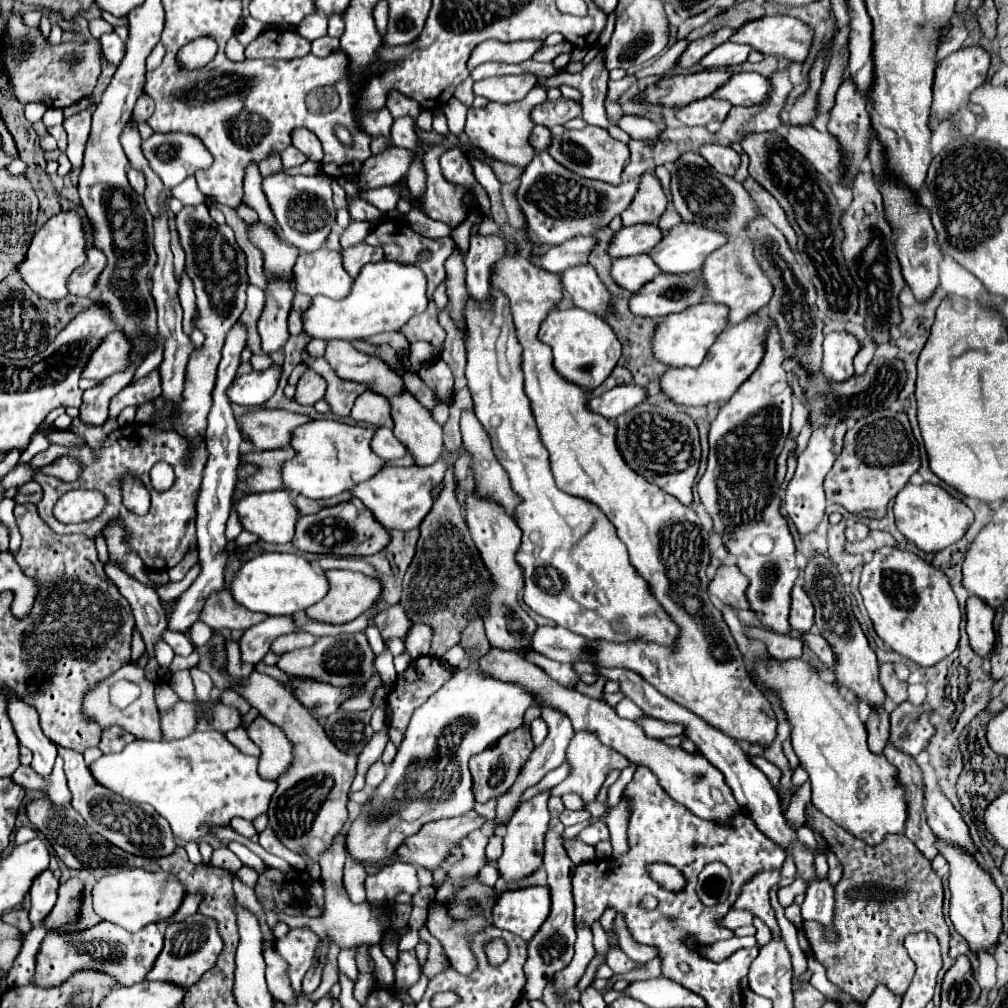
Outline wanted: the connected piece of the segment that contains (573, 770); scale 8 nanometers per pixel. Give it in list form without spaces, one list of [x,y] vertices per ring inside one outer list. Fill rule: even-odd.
[[[576,732],[574,734],[574,738],[570,740],[570,748],[566,750],[566,762],[570,764],[570,776],[566,776],[564,782],[560,782],[550,789],[550,795],[562,797],[566,792],[578,792],[582,796],[584,804],[592,802],[596,798],[596,792],[602,786],[608,770],[612,770],[612,768],[622,770],[630,766],[630,762],[622,754],[614,752],[612,748],[606,748],[598,740],[598,736],[590,736],[590,732]]]

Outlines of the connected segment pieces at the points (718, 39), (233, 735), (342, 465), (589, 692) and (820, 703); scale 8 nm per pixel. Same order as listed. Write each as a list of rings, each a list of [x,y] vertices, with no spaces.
[[[720,28],[718,32],[712,32],[710,36],[704,36],[700,40],[694,40],[688,44],[686,52],[682,52],[682,56],[678,58],[678,64],[680,68],[690,68],[692,64],[700,62],[700,58],[704,58],[712,48],[720,46],[722,42],[726,42],[728,38],[732,36],[732,30],[730,28]]]
[[[236,728],[236,730],[230,730],[228,734],[226,734],[226,738],[234,744],[234,746],[238,746],[244,754],[252,754],[252,756],[258,756],[260,754],[260,748],[248,738],[248,734],[246,734],[246,728]]]
[[[326,418],[310,420],[298,426],[290,438],[290,448],[296,452],[296,456],[286,460],[280,470],[284,488],[288,492],[304,494],[306,498],[318,500],[318,498],[336,496],[352,488],[354,484],[368,480],[386,464],[386,460],[378,458],[372,452],[370,448],[372,436],[374,436],[372,428],[348,426]]]
[[[598,676],[598,679],[592,685],[584,684],[582,681],[578,682],[576,690],[582,694],[586,694],[586,696],[594,696],[594,700],[596,700],[596,698],[598,698],[598,700],[602,700],[604,684],[606,684],[606,678],[604,678],[604,676]]]
[[[776,660],[770,664],[760,662],[756,672],[782,700],[792,726],[794,752],[810,774],[812,804],[870,846],[880,844],[888,834],[904,832],[906,800],[896,780],[896,768],[886,756],[876,756],[868,750],[866,728],[858,718],[856,704],[848,704],[838,686],[826,684],[804,660],[788,660],[784,664]]]

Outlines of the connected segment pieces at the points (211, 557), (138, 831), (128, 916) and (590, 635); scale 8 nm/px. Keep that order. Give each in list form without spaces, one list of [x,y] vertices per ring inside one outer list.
[[[238,320],[234,324],[234,328],[230,328],[228,336],[226,336],[226,344],[222,348],[222,360],[218,366],[218,380],[216,380],[216,388],[212,392],[214,404],[208,416],[208,432],[206,432],[206,450],[208,450],[208,462],[204,466],[204,474],[202,474],[202,486],[200,486],[200,496],[198,496],[198,504],[196,504],[196,528],[198,528],[198,554],[200,554],[200,564],[202,564],[202,572],[196,578],[196,582],[176,598],[176,604],[172,608],[172,616],[168,620],[168,626],[176,632],[184,632],[188,630],[196,620],[198,614],[202,610],[204,600],[208,598],[210,592],[220,590],[224,586],[224,568],[226,568],[226,538],[224,538],[224,530],[226,530],[226,520],[230,516],[230,506],[232,506],[232,494],[234,494],[234,486],[236,486],[236,472],[238,472],[238,446],[242,442],[236,418],[230,410],[230,402],[226,398],[226,388],[230,386],[230,382],[236,376],[236,370],[240,366],[240,352],[246,346],[246,336],[248,330],[246,326]]]
[[[58,746],[58,754],[64,758],[64,772],[68,778],[68,788],[72,792],[72,808],[86,820],[86,824],[94,832],[98,832],[110,844],[130,854],[140,854],[146,858],[160,858],[174,852],[176,840],[172,836],[172,830],[168,822],[162,816],[158,816],[158,812],[154,812],[154,808],[150,808],[148,804],[128,802],[122,796],[100,786],[90,774],[88,766],[84,764],[82,754],[70,748],[62,748],[62,746]]]
[[[112,868],[112,873],[100,878],[92,888],[94,912],[102,920],[118,924],[128,932],[138,932],[146,924],[170,918],[182,904],[182,898],[184,898],[184,888],[172,874],[146,872],[142,868]]]
[[[494,292],[486,304],[474,304],[468,298],[466,302],[466,338],[464,338],[468,362],[466,362],[466,380],[474,400],[474,414],[486,428],[494,454],[500,464],[506,468],[512,488],[522,496],[522,504],[516,510],[516,524],[522,528],[522,546],[516,554],[518,564],[524,570],[524,602],[540,616],[550,618],[554,624],[568,628],[574,634],[580,634],[586,640],[652,640],[664,646],[672,646],[678,636],[678,626],[672,618],[662,612],[656,598],[650,594],[646,582],[630,566],[626,546],[616,536],[616,528],[610,520],[598,512],[598,508],[582,498],[574,498],[562,492],[550,472],[550,460],[546,446],[538,436],[538,428],[530,410],[530,400],[524,394],[522,378],[522,348],[514,336],[514,322],[510,320],[510,304],[502,292]]]

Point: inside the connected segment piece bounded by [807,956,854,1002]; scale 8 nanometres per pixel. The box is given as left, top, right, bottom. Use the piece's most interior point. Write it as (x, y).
(819, 980)

